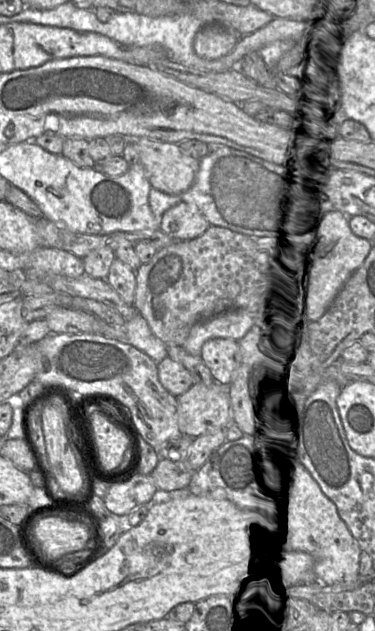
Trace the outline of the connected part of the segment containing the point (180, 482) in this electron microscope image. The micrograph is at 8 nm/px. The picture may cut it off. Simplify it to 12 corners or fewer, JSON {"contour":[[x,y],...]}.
{"contour":[[164,459],[150,475],[158,490],[188,488],[195,472],[187,459]]}

